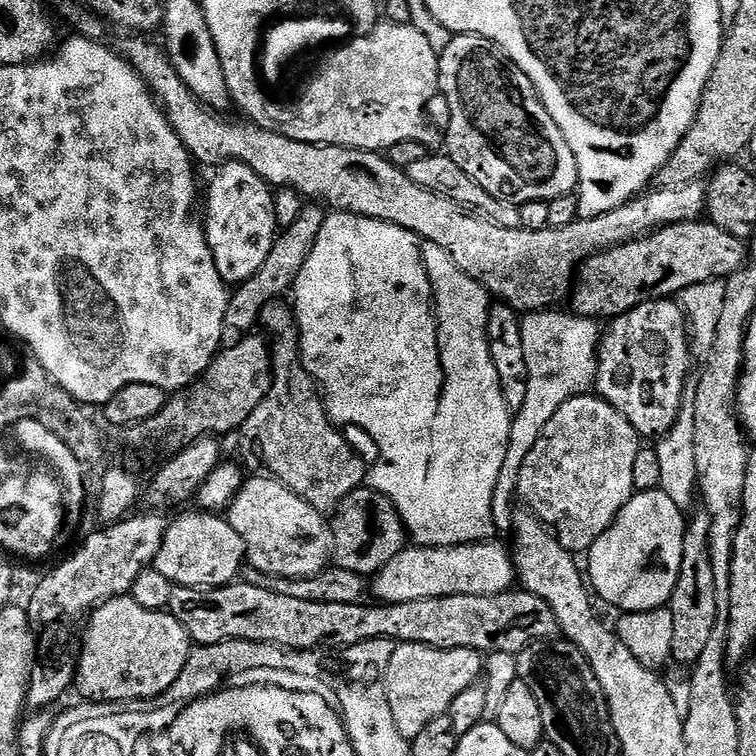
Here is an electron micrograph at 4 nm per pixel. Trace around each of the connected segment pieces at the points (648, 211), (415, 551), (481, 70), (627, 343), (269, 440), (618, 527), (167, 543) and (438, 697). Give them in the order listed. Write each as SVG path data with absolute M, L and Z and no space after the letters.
M132 34L127 39L124 48L122 47L124 59L132 64L141 78L148 83L153 96L160 101L160 107L163 108L170 126L176 131L178 138L186 146L188 155L197 165L219 166L225 160L237 160L250 166L250 170L254 170L254 174L261 176L273 189L296 188L301 196L312 202L323 202L329 209L338 212L355 212L357 216L365 216L371 220L384 220L387 224L402 226L418 234L423 240L434 242L434 246L446 250L446 254L450 254L458 270L474 278L474 282L478 282L497 301L509 304L521 314L555 309L559 305L556 304L559 300L569 299L574 281L578 276L578 269L585 260L597 256L599 252L617 248L619 244L639 240L641 236L646 236L657 228L699 220L705 215L706 205L710 199L709 189L703 183L697 182L677 188L663 187L658 189L658 192L649 191L598 218L585 220L577 218L573 224L562 228L526 230L522 227L498 226L488 217L479 215L462 204L456 204L442 194L434 194L434 190L426 190L418 186L418 182L408 177L405 169L394 167L387 155L379 152L363 152L357 148L343 148L333 144L307 144L291 140L277 132L271 132L255 122L239 124L236 120L227 120L229 118L227 115L217 114L213 109L205 108L203 102L188 89L186 82L178 78L174 66L157 41L156 45L152 38L144 34Z
M496 538L478 540L474 544L455 544L449 548L425 548L423 546L405 546L398 558L386 562L382 570L371 577L370 592L377 596L381 605L419 602L422 598L446 598L458 594L471 596L493 596L513 591L516 579L516 563L512 561L513 549L499 544Z
M471 34L453 35L450 46L439 53L440 87L442 100L448 103L448 148L446 154L486 194L517 206L539 200L557 200L573 195L577 191L580 175L574 158L574 150L566 142L558 122L550 118L546 106L540 101L535 86L514 66L514 62L505 56L494 42Z
M675 299L647 300L625 316L615 317L600 338L600 355L596 361L595 395L600 396L614 410L618 410L634 426L641 437L659 438L674 426L680 407L686 402L684 383L694 365L688 319Z
M277 302L267 304L260 315L259 327L266 333L272 350L272 385L266 398L246 418L246 422L238 429L240 436L240 452L244 455L242 464L249 473L263 474L282 482L298 498L310 502L314 510L328 514L339 509L344 499L361 487L366 480L366 464L364 460L348 445L348 440L343 436L341 429L333 424L324 409L324 398L316 383L316 379L304 369L300 357L300 328L296 324L296 313L291 303Z
M636 492L628 499L626 506L622 506L618 518L608 527L606 534L602 534L602 538L598 538L598 542L594 542L594 546L586 553L586 580L591 591L599 599L601 596L606 603L620 608L621 613L654 612L665 607L672 599L672 591L682 566L685 520L685 513L674 506L674 501L666 498L664 492Z
M203 510L196 512L185 511L176 521L169 523L164 530L162 550L158 550L154 567L158 574L170 578L170 582L177 588L225 588L241 575L246 564L248 551L242 542L242 534L230 526L230 522L220 514L213 514Z
M396 644L394 654L390 658L388 677L386 678L386 694L390 698L390 710L394 714L394 722L398 726L398 734L411 742L421 733L422 728L439 716L449 711L451 703L468 687L475 685L482 676L481 653L469 648L442 650L421 644Z

